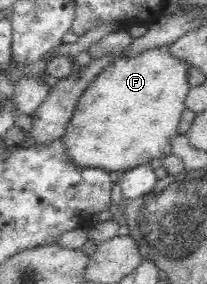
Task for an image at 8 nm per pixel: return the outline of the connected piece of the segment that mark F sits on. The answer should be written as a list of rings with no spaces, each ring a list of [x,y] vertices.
[[[170,45],[155,47],[132,57],[120,56],[112,61],[84,90],[60,139],[70,161],[80,168],[127,171],[170,156],[172,140],[177,135],[177,126],[185,109],[185,100],[191,88],[188,83],[189,65],[185,60],[172,57]]]

